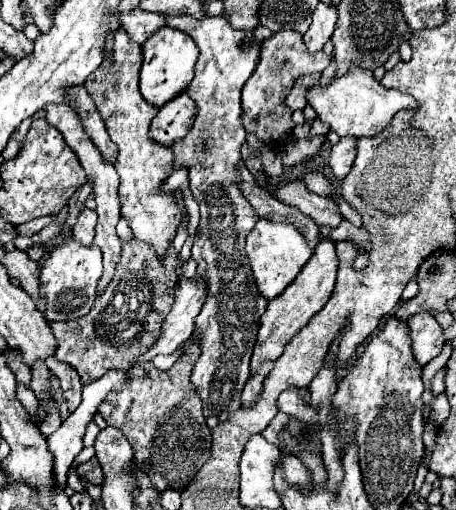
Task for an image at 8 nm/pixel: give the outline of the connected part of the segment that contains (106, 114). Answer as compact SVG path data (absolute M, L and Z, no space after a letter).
M120 28L114 32L114 46L110 48L108 58L102 62L102 66L98 66L98 70L90 74L90 78L86 78L84 88L92 96L94 106L102 116L110 140L118 146L114 168L120 174L118 198L122 206L122 216L128 220L134 238L148 242L156 250L158 260L162 260L186 212L170 192L160 190L164 180L174 170L174 154L170 148L158 146L148 138L148 128L152 118L158 114L158 108L152 108L148 102L144 102L138 90L140 66L142 46L132 42L124 28Z

